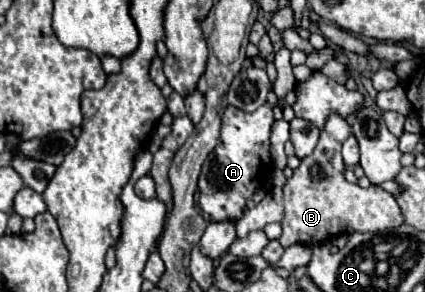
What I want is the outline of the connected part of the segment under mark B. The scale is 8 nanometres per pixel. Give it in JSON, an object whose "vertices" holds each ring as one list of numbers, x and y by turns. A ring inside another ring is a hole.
{"vertices":[[339,114,327,116,327,122,321,130,319,142,311,156,305,156,293,176,287,180,283,188,283,206,285,216,281,220,283,234,279,238,281,246,287,248,291,244,319,244,335,238,343,232,383,232,393,230,403,224,401,210,395,198,381,188,361,188,345,180,341,144,351,136,349,124]]}

